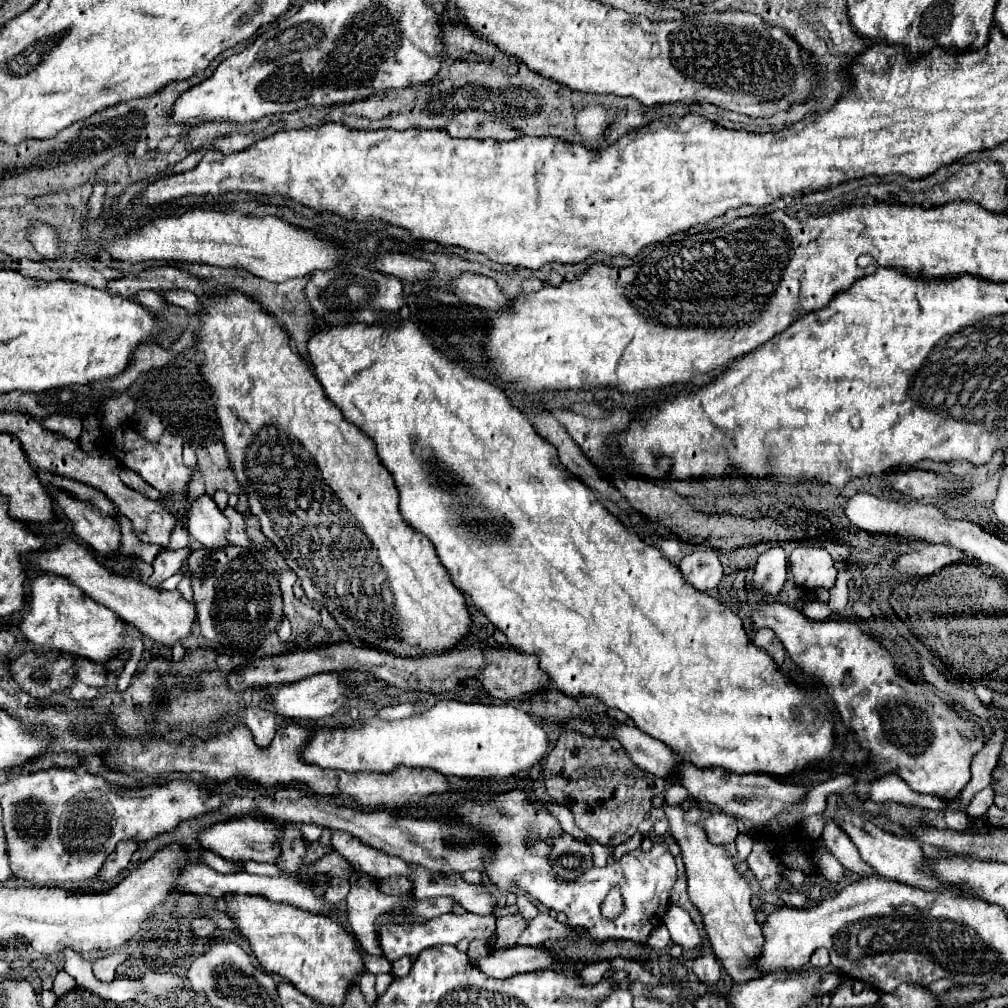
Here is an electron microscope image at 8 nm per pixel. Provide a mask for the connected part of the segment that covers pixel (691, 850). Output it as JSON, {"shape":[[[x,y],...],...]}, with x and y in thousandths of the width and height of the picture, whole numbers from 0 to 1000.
{"shape":[[[661,800],[659,806],[665,813],[665,827],[671,831],[677,843],[683,867],[683,889],[688,895],[688,899],[696,905],[698,921],[710,950],[726,968],[728,976],[738,976],[746,970],[752,970],[754,964],[748,958],[748,950],[754,946],[758,938],[758,929],[754,917],[748,911],[750,905],[744,899],[746,885],[742,875],[730,865],[730,855],[724,851],[724,847],[716,839],[710,839],[700,831],[698,821],[690,817],[681,817],[677,813],[679,804],[675,800]]]}

